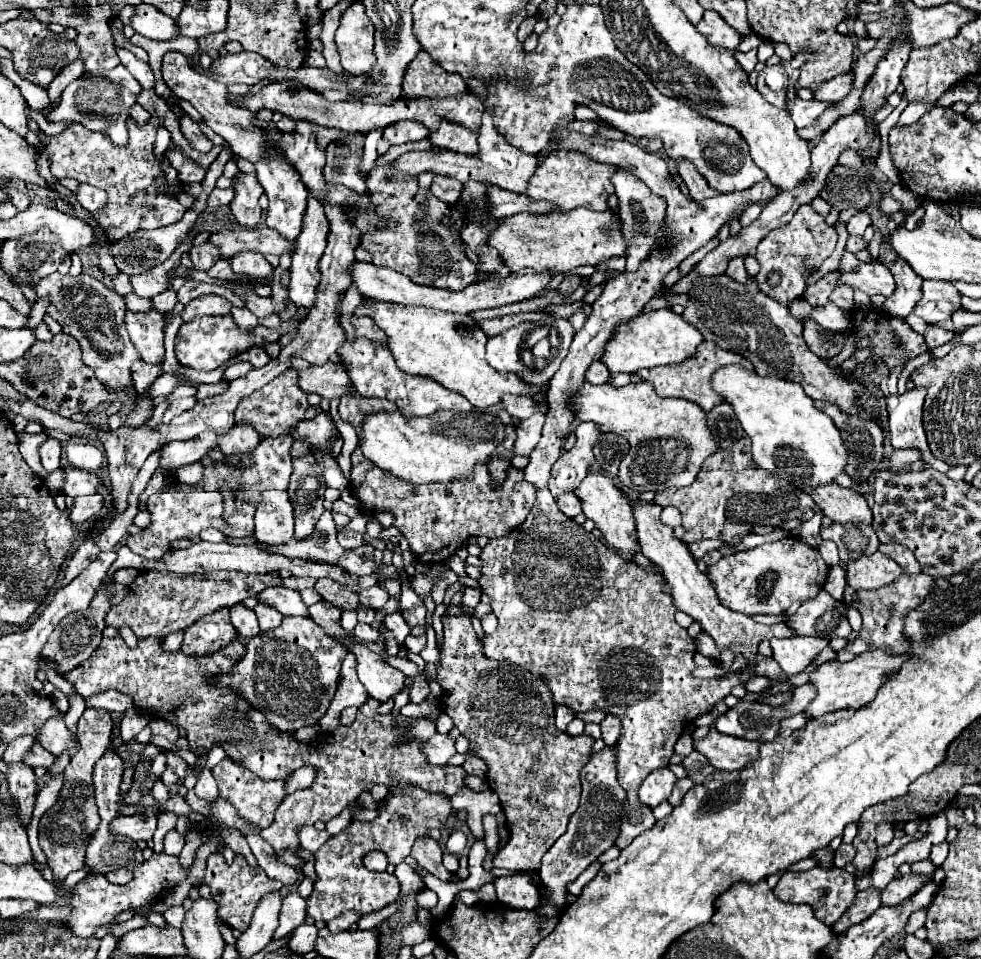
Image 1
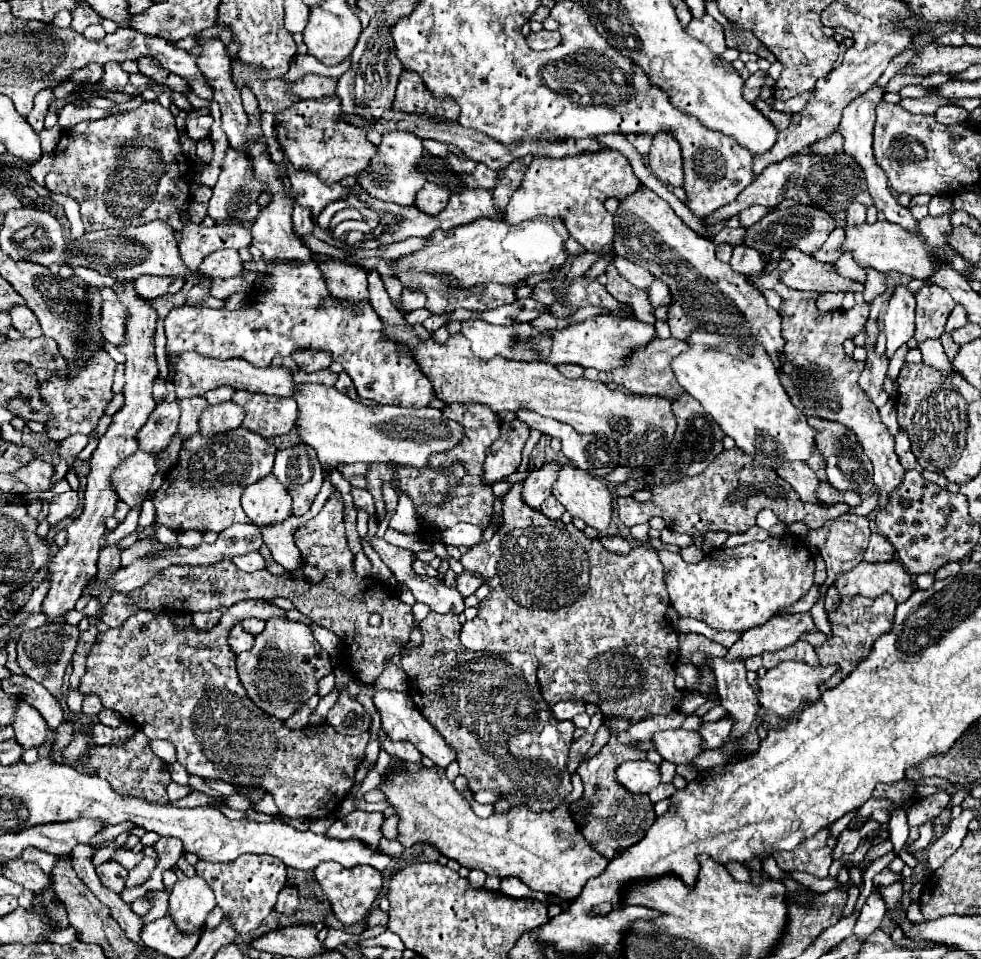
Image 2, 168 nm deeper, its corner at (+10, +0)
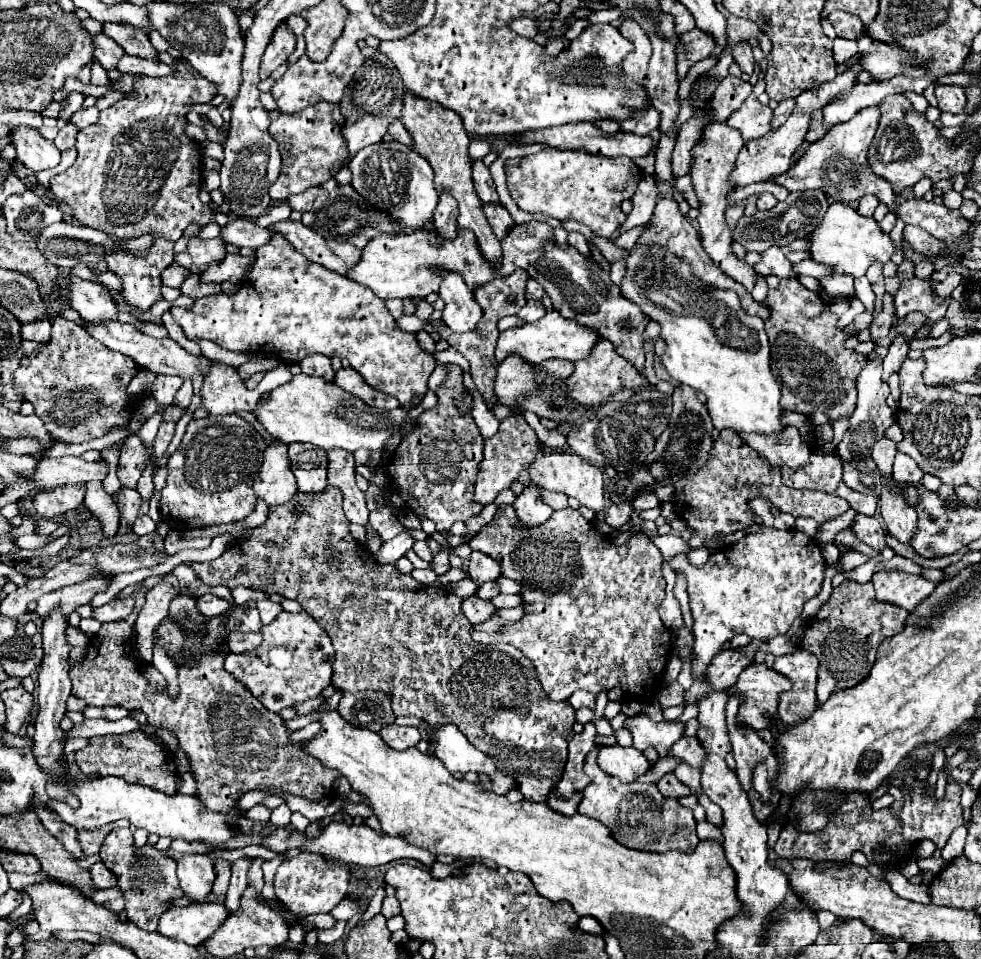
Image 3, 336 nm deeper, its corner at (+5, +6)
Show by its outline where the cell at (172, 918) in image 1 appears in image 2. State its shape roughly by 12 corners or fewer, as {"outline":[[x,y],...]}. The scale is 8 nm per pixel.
{"outline":[[140,896],[130,906],[138,916],[152,910],[152,898]]}

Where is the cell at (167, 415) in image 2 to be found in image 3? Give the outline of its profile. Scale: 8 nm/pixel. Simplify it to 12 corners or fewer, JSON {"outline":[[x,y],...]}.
{"outline":[[137,436],[121,448],[117,478],[125,488],[137,488],[147,450]]}

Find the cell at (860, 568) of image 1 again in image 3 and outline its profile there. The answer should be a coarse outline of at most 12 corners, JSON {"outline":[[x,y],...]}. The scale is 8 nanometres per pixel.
{"outline":[[877,572],[877,600],[913,612],[937,582],[905,572]]}

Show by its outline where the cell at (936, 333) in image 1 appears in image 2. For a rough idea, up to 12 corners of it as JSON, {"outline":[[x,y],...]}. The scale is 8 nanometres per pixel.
{"outline":[[938,338],[918,344],[922,360],[946,374],[950,364]]}

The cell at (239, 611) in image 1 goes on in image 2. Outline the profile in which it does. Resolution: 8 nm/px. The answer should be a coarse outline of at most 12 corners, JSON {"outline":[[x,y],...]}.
{"outline":[[242,624],[230,630],[228,642],[236,654],[252,648],[254,636]]}

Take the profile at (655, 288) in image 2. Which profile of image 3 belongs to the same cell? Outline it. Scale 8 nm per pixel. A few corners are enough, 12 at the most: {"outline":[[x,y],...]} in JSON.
{"outline":[[659,244],[621,296],[717,430],[783,430],[763,320]]}

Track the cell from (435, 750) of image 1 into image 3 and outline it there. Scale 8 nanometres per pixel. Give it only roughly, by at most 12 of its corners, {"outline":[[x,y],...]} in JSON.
{"outline":[[389,724],[379,734],[393,750],[421,738],[413,726]]}

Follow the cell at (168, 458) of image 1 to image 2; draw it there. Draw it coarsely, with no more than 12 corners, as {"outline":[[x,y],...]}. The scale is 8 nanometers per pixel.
{"outline":[[138,450],[112,484],[138,510],[158,472],[160,452]]}

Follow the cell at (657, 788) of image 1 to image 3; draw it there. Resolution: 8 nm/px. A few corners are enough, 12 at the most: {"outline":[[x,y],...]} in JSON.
{"outline":[[603,746],[599,768],[633,782],[649,770],[649,760],[637,748]]}

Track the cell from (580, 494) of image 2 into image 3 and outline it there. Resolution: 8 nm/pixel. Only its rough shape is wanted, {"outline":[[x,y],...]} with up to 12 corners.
{"outline":[[569,452],[539,454],[531,484],[603,510],[603,472]]}

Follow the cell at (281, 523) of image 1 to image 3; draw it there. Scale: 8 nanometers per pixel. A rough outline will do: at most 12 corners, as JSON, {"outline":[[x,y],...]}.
{"outline":[[285,442],[267,446],[253,490],[269,506],[297,492]]}

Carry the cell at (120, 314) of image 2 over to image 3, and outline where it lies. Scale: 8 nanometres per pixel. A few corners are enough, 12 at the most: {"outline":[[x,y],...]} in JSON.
{"outline":[[69,276],[67,298],[83,320],[113,320],[109,290]]}

